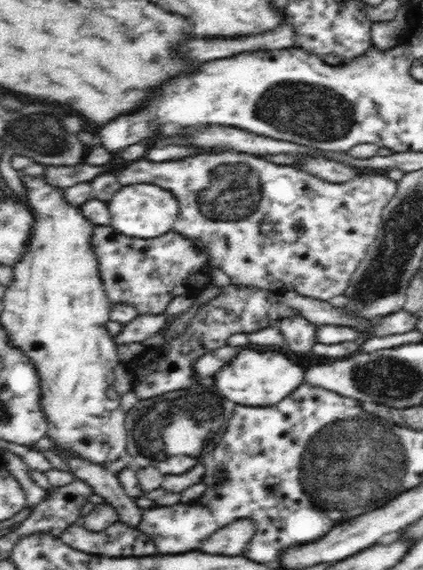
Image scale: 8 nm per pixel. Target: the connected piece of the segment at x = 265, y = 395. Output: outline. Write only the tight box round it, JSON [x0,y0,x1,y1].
[214,346,304,407]

